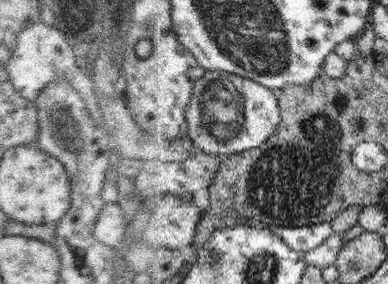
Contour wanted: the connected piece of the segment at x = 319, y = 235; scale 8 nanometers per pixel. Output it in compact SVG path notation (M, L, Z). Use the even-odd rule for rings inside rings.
M329 222L320 223L303 228L282 228L281 226L270 226L269 229L278 236L283 237L288 243L299 252L319 248L325 241L335 235L333 224Z

